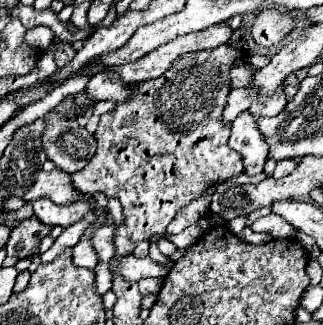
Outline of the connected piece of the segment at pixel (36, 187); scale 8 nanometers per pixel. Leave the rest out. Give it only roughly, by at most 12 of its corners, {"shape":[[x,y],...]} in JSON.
{"shape":[[61,169],[41,171],[23,201],[49,197],[55,203],[91,201],[73,193]]}

